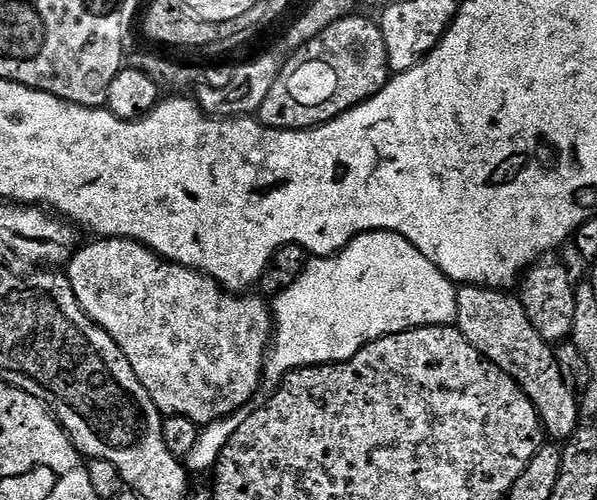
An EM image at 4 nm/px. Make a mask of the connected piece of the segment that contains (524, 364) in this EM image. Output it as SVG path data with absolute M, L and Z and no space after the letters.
M461 285L457 290L455 324L471 347L475 347L486 359L515 379L520 389L531 399L546 434L555 441L568 440L581 423L580 402L576 390L570 388L560 374L554 346L544 341L535 327L531 327L521 306L520 296L480 285Z

